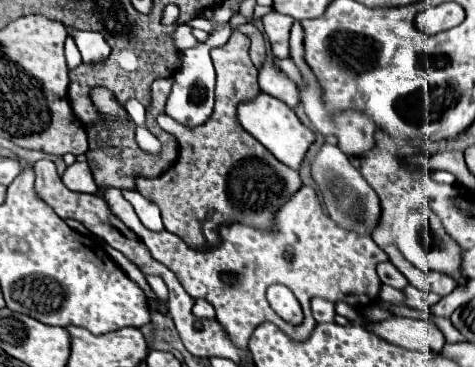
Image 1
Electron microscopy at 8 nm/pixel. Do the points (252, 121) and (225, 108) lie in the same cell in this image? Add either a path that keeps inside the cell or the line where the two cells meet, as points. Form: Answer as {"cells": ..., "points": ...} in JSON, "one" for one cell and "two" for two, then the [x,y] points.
{"cells":"two","points":[[259,94],[248,101],[239,103],[238,108],[236,108],[236,116],[242,128],[248,134],[255,137],[264,147]]}

